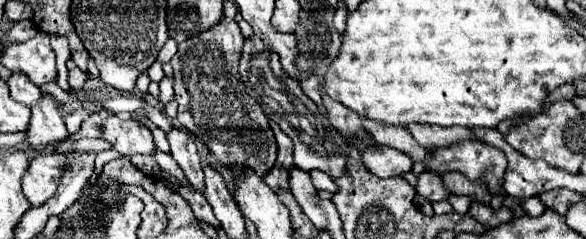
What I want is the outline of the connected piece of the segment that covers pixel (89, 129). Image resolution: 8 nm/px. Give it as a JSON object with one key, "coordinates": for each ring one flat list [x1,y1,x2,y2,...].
{"coordinates":[[101,109,99,113,93,113,89,119,85,119,83,121,83,125,81,125,81,131,77,133,77,135,73,135,71,139,81,139,81,137,101,137,101,133,99,133,99,123,105,119,105,117,109,117,111,113,109,111,105,111,105,109]]}

